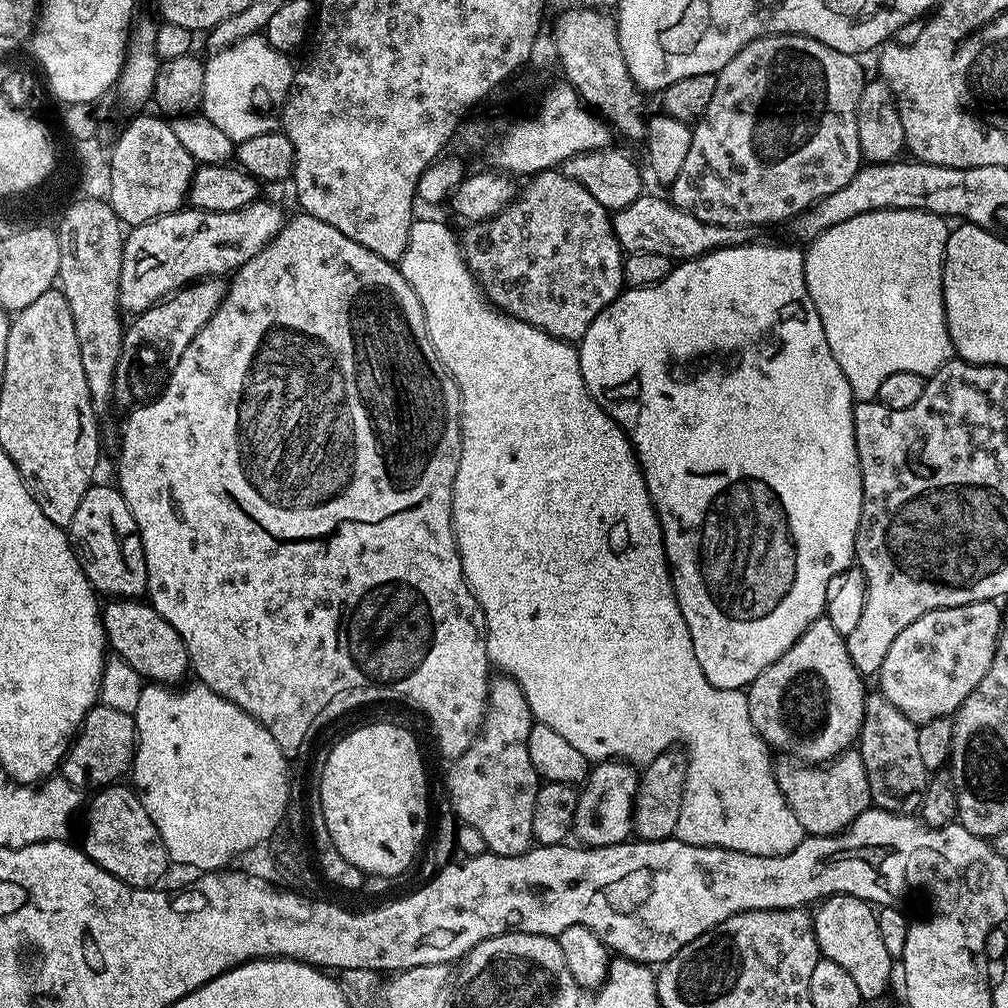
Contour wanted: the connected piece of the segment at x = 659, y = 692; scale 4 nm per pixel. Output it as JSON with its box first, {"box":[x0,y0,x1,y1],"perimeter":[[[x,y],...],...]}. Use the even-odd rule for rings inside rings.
{"box":[398,219,806,856],"perimeter":[[[413,219],[408,245],[400,256],[398,267],[414,294],[418,294],[430,342],[434,342],[438,358],[448,367],[460,391],[460,461],[452,487],[452,528],[456,531],[456,549],[460,551],[464,577],[468,579],[470,590],[480,603],[484,615],[489,661],[495,667],[497,664],[505,677],[515,680],[533,717],[539,723],[550,726],[550,730],[558,730],[558,734],[562,734],[562,738],[566,738],[566,742],[576,747],[589,762],[623,757],[624,740],[631,736],[664,736],[668,732],[668,720],[676,720],[677,730],[688,743],[688,781],[684,787],[684,801],[678,814],[675,839],[687,844],[729,848],[732,852],[759,856],[785,856],[794,850],[804,841],[806,833],[776,781],[774,763],[768,757],[768,745],[761,736],[756,735],[750,718],[748,693],[738,688],[712,687],[710,678],[706,678],[706,674],[702,674],[702,666],[698,666],[686,618],[682,618],[682,610],[672,589],[672,573],[668,571],[668,559],[664,553],[664,535],[646,490],[640,461],[636,459],[636,451],[628,441],[628,435],[590,394],[582,378],[579,351],[569,341],[560,340],[542,328],[536,328],[525,320],[517,320],[493,307],[468,268],[457,233],[455,236],[440,220]]]}

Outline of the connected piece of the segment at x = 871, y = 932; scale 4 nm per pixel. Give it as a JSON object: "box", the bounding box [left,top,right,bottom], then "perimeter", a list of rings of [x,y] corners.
{"box":[812,894,894,1002],"perimeter":[[[841,894],[819,901],[812,921],[821,957],[838,962],[838,966],[854,978],[858,994],[864,1002],[878,999],[892,980],[894,959],[886,952],[885,943],[882,942],[877,913],[877,909],[867,900]]]}

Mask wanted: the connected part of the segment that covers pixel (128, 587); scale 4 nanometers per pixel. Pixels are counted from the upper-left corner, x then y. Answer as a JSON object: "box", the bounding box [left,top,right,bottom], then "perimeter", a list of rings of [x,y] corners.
{"box":[70,482,148,598],"perimeter":[[[96,482],[86,490],[70,525],[70,539],[82,570],[97,593],[105,592],[108,598],[140,598],[147,593],[148,571],[142,538],[119,487]]]}

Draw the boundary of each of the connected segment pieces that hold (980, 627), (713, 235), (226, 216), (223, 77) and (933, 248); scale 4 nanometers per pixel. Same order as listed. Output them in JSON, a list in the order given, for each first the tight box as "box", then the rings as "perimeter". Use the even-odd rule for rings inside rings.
[{"box":[878,600,1002,725],"perimeter":[[[979,600],[966,606],[930,610],[922,614],[922,618],[910,622],[910,626],[906,626],[906,630],[894,638],[890,650],[886,650],[886,658],[882,658],[878,673],[879,691],[917,725],[937,720],[940,716],[951,717],[961,702],[976,689],[978,682],[986,678],[986,670],[990,670],[990,662],[994,662],[996,646],[1002,635],[1000,606],[990,600]]]},{"box":[612,194,745,261],"perimeter":[[[642,194],[630,206],[619,209],[612,216],[612,231],[615,232],[620,247],[625,253],[649,252],[662,254],[673,261],[690,260],[693,256],[704,256],[716,248],[730,248],[733,244],[743,244],[745,229],[718,226],[694,218],[686,210],[676,207],[671,199]]]},{"box":[120,198,286,314],"perimeter":[[[257,198],[253,204],[248,204],[241,208],[239,212],[201,212],[199,208],[191,206],[185,207],[178,212],[171,212],[165,216],[154,218],[145,224],[137,224],[124,237],[124,249],[122,250],[122,274],[120,275],[120,306],[125,313],[137,314],[146,311],[153,304],[158,304],[165,298],[171,297],[178,293],[185,285],[190,285],[195,281],[199,281],[208,277],[219,277],[221,274],[235,273],[243,264],[250,262],[250,258],[254,258],[254,254],[258,254],[265,246],[280,233],[280,228],[286,219],[286,213],[276,204],[271,204],[265,198]]]},{"box":[203,34,294,142],"perimeter":[[[260,34],[247,36],[221,52],[212,52],[209,57],[204,66],[203,115],[208,116],[210,122],[214,122],[214,126],[233,142],[273,131],[292,90],[294,64],[288,61],[291,59]]]},{"box":[804,208,954,401],"perimeter":[[[882,208],[873,212],[863,212],[836,226],[830,226],[811,241],[804,255],[804,273],[806,286],[810,290],[810,298],[818,310],[818,318],[822,318],[822,330],[826,330],[826,342],[830,342],[830,350],[842,366],[842,374],[846,374],[846,382],[850,382],[850,390],[857,401],[876,400],[878,386],[882,386],[890,374],[898,374],[898,370],[910,370],[922,377],[929,377],[944,364],[953,359],[954,349],[948,333],[946,310],[944,309],[944,287],[942,286],[942,270],[944,269],[944,251],[948,241],[950,224],[945,217],[926,212],[922,208]]]}]

